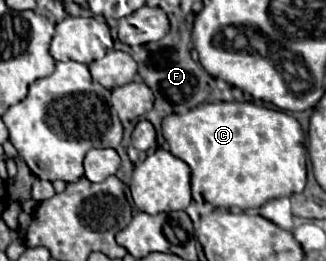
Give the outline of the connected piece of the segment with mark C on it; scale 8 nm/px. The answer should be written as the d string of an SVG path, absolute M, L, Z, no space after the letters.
M213 102L201 104L187 114L169 114L163 120L163 138L171 146L171 154L191 168L191 178L201 182L203 198L215 208L259 208L261 204L299 194L305 188L305 146L299 122L281 110L257 106L253 102Z

